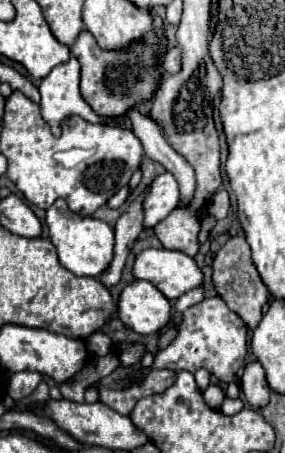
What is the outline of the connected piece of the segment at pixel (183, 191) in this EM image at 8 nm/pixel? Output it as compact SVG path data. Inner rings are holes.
M130 108L126 116L132 122L132 132L140 138L144 146L144 154L156 162L160 162L180 184L180 204L188 204L194 194L194 170L192 166L166 142L162 130L152 118L144 118L138 108Z

